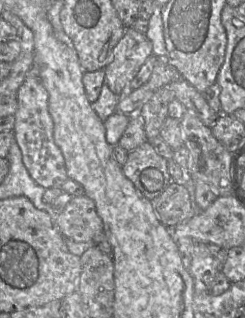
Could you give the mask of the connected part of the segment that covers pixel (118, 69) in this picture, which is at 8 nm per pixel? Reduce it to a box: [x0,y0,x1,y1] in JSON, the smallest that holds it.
[104,27,153,95]

